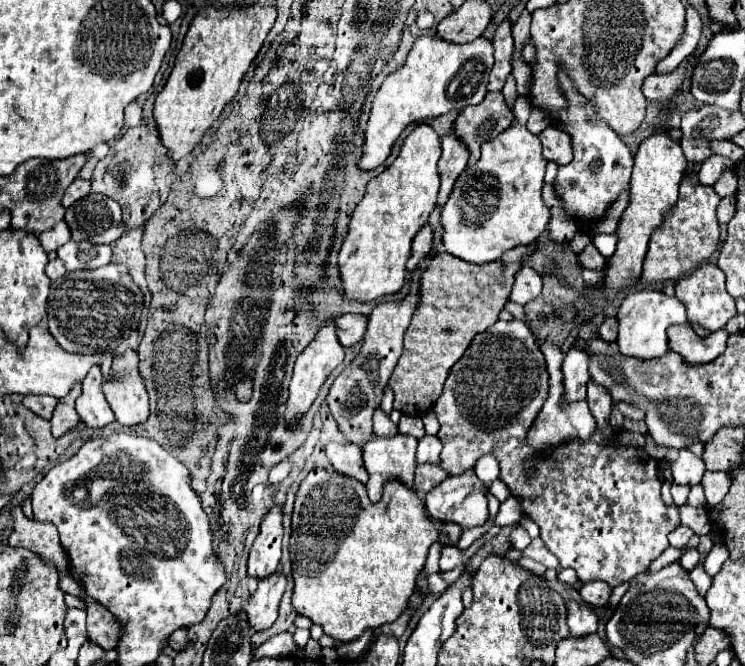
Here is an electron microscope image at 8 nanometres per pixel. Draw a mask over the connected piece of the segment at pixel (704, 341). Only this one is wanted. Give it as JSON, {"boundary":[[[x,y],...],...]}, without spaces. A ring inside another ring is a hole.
{"boundary":[[[678,324],[668,328],[668,346],[672,352],[678,352],[690,364],[706,364],[716,360],[726,350],[728,332],[716,330],[710,336],[702,338],[694,332],[690,324]]]}

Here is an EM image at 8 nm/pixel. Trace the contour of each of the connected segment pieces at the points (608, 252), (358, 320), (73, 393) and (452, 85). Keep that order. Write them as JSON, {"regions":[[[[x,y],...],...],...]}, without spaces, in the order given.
{"regions":[[[[598,236],[598,240],[592,238],[592,244],[600,250],[600,254],[604,258],[610,258],[614,254],[614,250],[616,250],[616,240],[618,240],[616,236]]],[[[342,314],[336,316],[334,322],[338,326],[338,338],[342,346],[358,344],[364,338],[368,326],[368,318],[364,314]]],[[[76,384],[76,386],[72,386],[72,390],[64,396],[64,398],[60,398],[58,400],[58,406],[56,406],[56,414],[52,416],[52,434],[58,438],[58,436],[64,436],[68,430],[72,430],[78,422],[80,422],[80,418],[78,418],[78,414],[76,414],[76,410],[74,410],[74,400],[80,396],[80,384]]],[[[436,34],[418,36],[406,64],[390,74],[376,92],[366,126],[366,144],[360,168],[370,170],[380,166],[388,158],[396,138],[410,122],[422,122],[424,118],[440,116],[450,110],[462,110],[470,104],[480,104],[488,92],[486,86],[492,62],[492,42],[484,36],[466,44],[448,42]]]]}

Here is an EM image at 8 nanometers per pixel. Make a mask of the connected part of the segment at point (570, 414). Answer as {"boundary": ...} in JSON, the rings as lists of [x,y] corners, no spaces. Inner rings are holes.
{"boundary":[[[538,342],[540,344],[540,350],[544,352],[546,356],[546,364],[548,364],[548,374],[550,374],[550,390],[548,390],[548,398],[542,406],[542,410],[538,412],[534,424],[530,426],[528,434],[526,434],[526,442],[528,446],[532,448],[548,448],[548,446],[556,446],[560,444],[562,440],[574,440],[574,438],[580,438],[580,440],[588,440],[592,438],[592,434],[596,432],[596,420],[594,416],[590,414],[588,410],[588,404],[586,402],[574,402],[574,404],[568,404],[568,406],[560,406],[560,394],[562,394],[562,354],[560,354],[560,348],[550,344],[550,342]]]}

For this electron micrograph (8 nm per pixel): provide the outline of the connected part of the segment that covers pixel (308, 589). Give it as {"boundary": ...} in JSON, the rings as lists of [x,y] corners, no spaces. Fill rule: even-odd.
{"boundary":[[[314,468],[300,484],[292,514],[290,556],[296,584],[292,606],[298,614],[304,614],[314,624],[320,624],[332,638],[340,642],[354,640],[362,636],[364,630],[388,624],[402,614],[408,596],[416,588],[416,576],[426,562],[428,548],[436,540],[438,530],[414,486],[408,488],[396,478],[388,480],[384,484],[382,498],[372,502],[362,482],[336,474],[336,470]]]}

